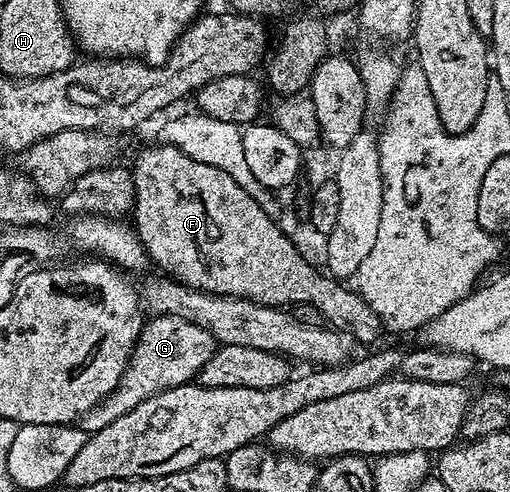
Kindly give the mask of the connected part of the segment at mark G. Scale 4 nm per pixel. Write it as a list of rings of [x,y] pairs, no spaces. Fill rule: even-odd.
[[[167,315],[147,318],[140,329],[136,345],[130,354],[130,364],[126,366],[121,381],[116,385],[116,389],[112,389],[109,397],[82,415],[82,430],[93,433],[104,429],[124,413],[135,409],[136,405],[140,405],[146,398],[191,382],[198,376],[200,369],[204,369],[204,361],[212,357],[215,349],[216,340],[190,321],[180,321],[180,317]]]

